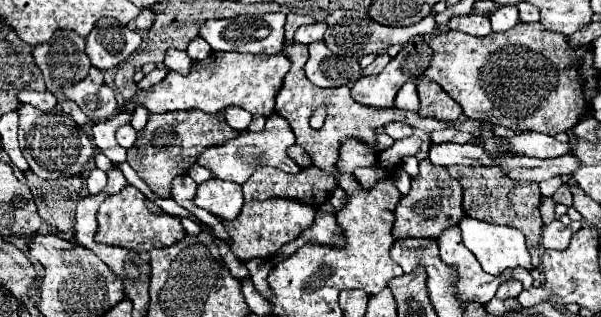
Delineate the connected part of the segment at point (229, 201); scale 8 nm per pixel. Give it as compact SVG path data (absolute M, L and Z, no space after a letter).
M207 179L199 185L193 203L211 215L219 217L221 221L233 221L243 207L243 193L241 185L221 179Z

